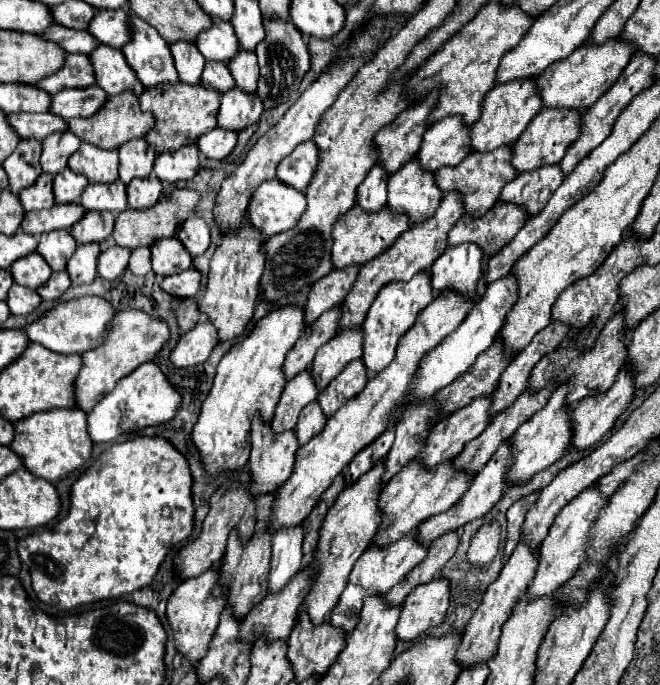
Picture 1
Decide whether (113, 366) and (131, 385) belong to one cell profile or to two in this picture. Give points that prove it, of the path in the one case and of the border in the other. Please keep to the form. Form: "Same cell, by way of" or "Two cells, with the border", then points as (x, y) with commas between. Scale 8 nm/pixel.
Two cells, with the border (88, 413), (92, 411), (92, 408), (106, 394), (114, 391), (116, 384), (122, 378), (129, 376), (142, 364), (154, 361)

